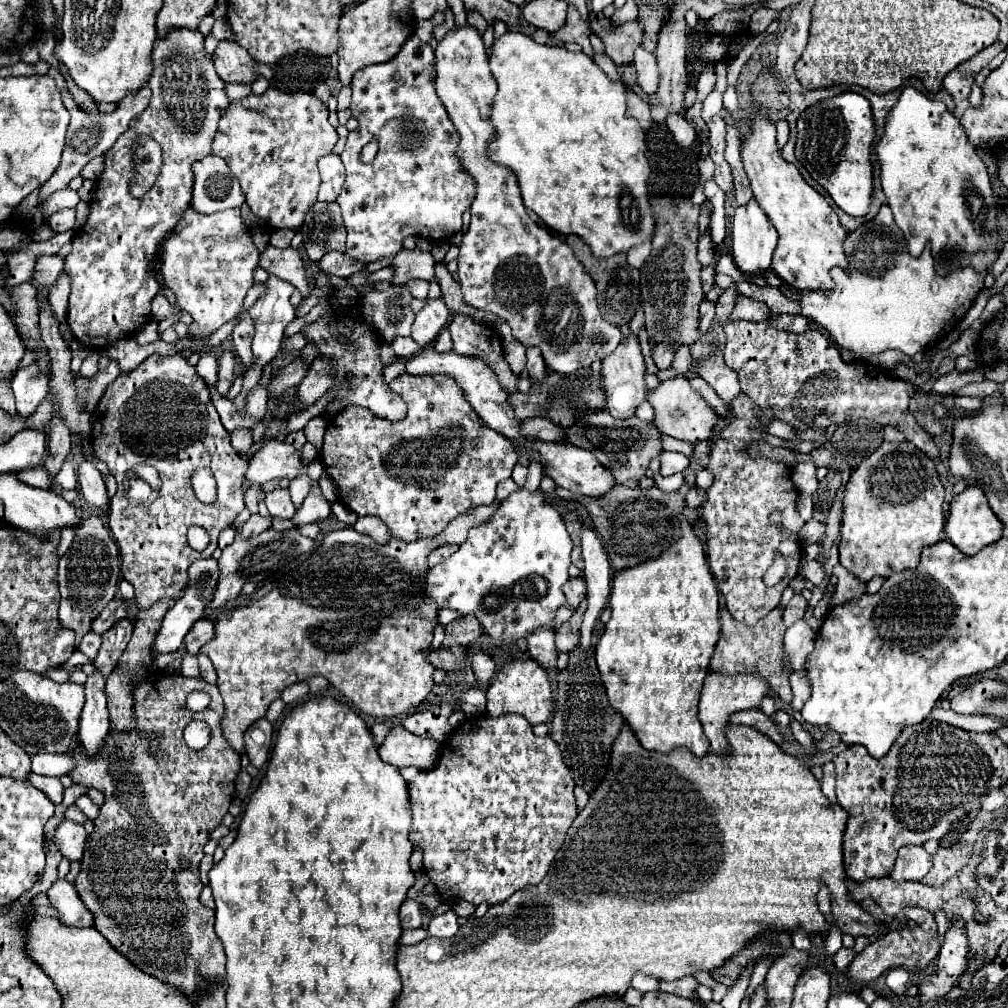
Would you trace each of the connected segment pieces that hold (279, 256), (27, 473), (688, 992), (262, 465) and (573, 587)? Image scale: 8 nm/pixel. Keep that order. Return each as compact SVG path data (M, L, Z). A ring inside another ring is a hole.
M267 245L266 251L260 255L260 267L266 269L272 275L278 275L280 279L292 283L302 297L310 297L310 283L306 277L304 261L300 253L292 247L288 249L276 249L272 245Z
M38 465L38 467L26 467L26 469L22 469L22 471L18 471L16 473L20 479L22 479L22 483L26 483L26 485L32 485L32 487L48 487L50 485L50 475L46 475L46 469L42 467L42 465Z
M684 977L684 979L672 981L672 983L662 981L660 991L674 993L674 995L680 995L680 997L696 997L696 985L698 985L698 981L694 977Z
M264 441L258 453L248 461L246 479L252 485L264 485L272 479L294 479L300 473L306 473L302 453L288 443Z
M574 577L574 579L568 579L568 583L562 587L568 603L558 611L558 621L556 621L556 627L566 623L572 613L578 609L578 605L582 603L582 599L586 597L586 583L582 577Z

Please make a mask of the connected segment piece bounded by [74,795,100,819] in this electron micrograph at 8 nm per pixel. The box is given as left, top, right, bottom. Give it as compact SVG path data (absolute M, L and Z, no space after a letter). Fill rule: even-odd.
M82 795L82 797L78 797L76 801L74 801L74 805L76 807L80 807L86 815L88 815L88 819L96 819L98 817L98 811L100 811L100 805L96 805L88 795Z

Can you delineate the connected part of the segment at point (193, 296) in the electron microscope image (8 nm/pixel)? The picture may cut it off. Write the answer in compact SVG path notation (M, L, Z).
M190 207L182 215L178 227L162 243L162 251L158 257L162 261L162 277L164 277L166 287L174 291L176 303L194 317L194 323L188 327L190 335L208 337L218 327L232 321L240 313L244 295L254 285L252 271L258 265L258 255L260 253L258 253L256 245L252 243L252 235L240 217L240 209L230 209L230 211L222 211L222 213L212 213L212 215L198 215Z

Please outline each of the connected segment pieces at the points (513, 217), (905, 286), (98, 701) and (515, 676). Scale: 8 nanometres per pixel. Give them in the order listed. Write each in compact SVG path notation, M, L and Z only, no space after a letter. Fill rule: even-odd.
M472 27L446 33L436 49L436 71L436 93L460 135L456 155L476 183L476 199L470 209L472 221L462 237L458 255L464 301L502 317L512 327L514 339L524 347L540 347L552 371L572 373L590 367L618 347L622 333L602 321L596 305L596 287L570 247L528 217L514 171L496 165L488 157L488 143L494 139L490 103L496 95L496 83L488 67L482 35ZM550 293L552 303L546 303Z
M882 205L878 215L860 225L854 233L848 233L848 239L844 241L844 251L850 261L850 273L842 269L834 269L834 291L808 291L802 293L800 305L802 305L802 315L818 323L820 327L828 329L834 341L842 349L850 349L856 353L856 357L872 357L876 353L888 351L888 349L900 349L906 355L916 355L920 351L928 351L934 347L940 339L944 339L954 327L964 319L966 311L972 307L976 295L980 293L984 285L986 275L978 275L974 269L964 267L958 271L952 271L948 277L940 277L934 271L934 257L930 249L920 257L912 257L906 251L904 239L898 235L894 241L894 217L888 205Z
M100 671L92 673L88 677L88 683L84 685L86 687L86 705L80 715L78 741L90 759L96 757L96 753L100 751L100 747L110 731L104 685L106 685L106 679L102 677Z
M532 659L512 661L492 677L492 683L486 691L486 701L488 701L488 713L492 717L504 715L504 713L516 713L516 715L522 715L530 725L546 723L546 719L552 713L552 689L550 689L548 675Z

